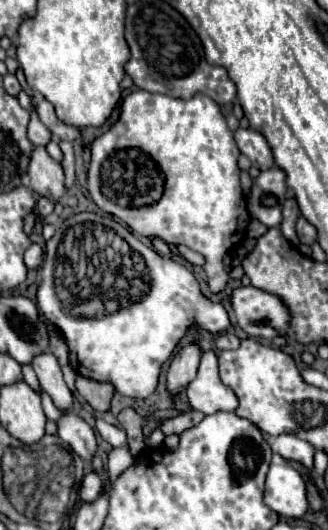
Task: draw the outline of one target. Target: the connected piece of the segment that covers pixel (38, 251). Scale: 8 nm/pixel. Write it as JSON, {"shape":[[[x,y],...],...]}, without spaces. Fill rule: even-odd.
{"shape":[[[32,244],[24,254],[24,262],[32,270],[38,270],[42,266],[42,258],[44,258],[44,248],[38,244]]]}

